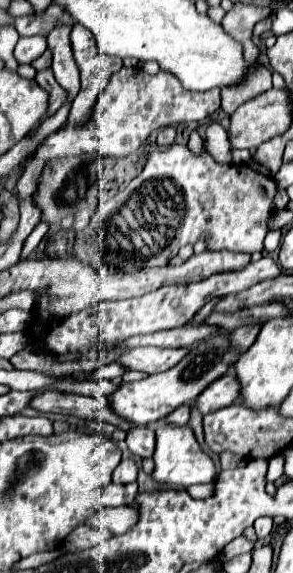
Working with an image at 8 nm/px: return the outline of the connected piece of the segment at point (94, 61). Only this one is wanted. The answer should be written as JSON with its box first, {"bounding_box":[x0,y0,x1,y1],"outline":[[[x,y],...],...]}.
{"bounding_box":[63,25,122,126],"outline":[[[80,25],[72,27],[70,45],[80,71],[80,91],[72,101],[68,119],[63,125],[76,126],[88,119],[98,93],[108,83],[110,75],[116,73],[116,67],[122,67],[122,59],[98,55],[92,33],[84,31]]]}

